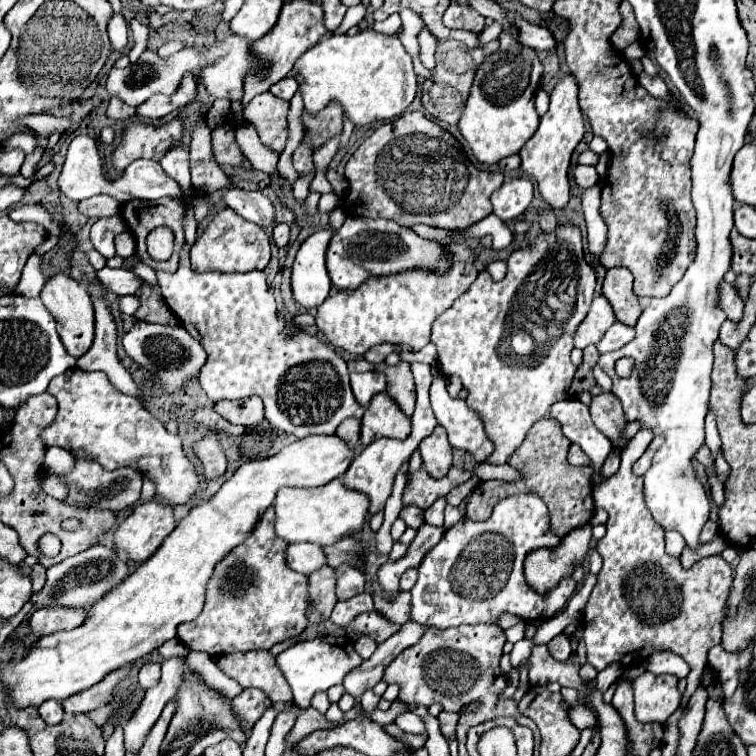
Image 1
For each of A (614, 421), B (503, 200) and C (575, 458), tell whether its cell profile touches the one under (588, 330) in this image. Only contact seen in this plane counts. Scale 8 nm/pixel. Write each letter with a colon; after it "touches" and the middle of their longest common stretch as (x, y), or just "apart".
A: apart
B: apart
C: apart

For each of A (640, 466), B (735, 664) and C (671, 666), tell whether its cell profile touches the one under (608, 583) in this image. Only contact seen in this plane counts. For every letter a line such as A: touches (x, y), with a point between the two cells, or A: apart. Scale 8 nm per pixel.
A: touches (637, 459)
B: touches (708, 651)
C: touches (676, 654)

